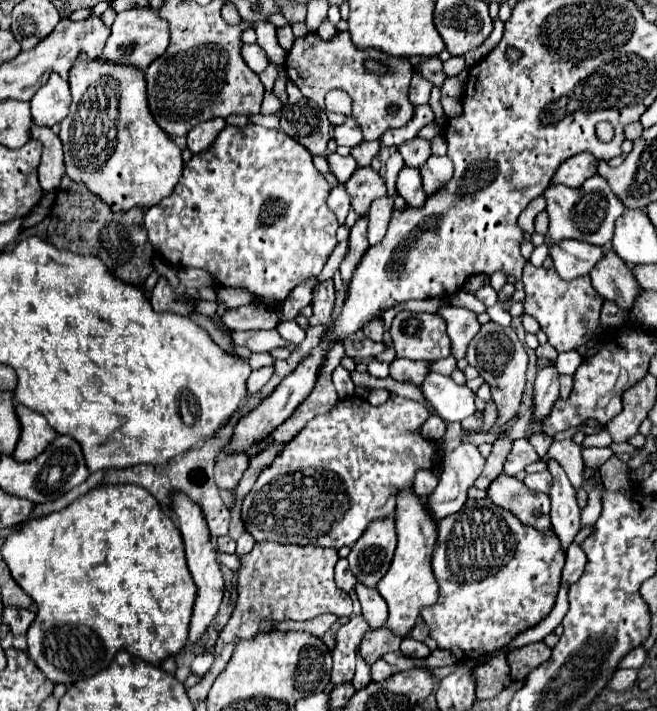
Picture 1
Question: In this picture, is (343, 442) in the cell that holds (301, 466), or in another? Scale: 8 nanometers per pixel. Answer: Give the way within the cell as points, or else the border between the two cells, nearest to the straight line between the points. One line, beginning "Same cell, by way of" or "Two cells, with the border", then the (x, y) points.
Same cell, by way of (323, 453)

